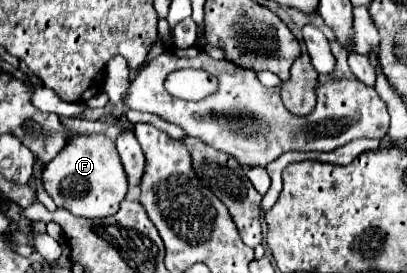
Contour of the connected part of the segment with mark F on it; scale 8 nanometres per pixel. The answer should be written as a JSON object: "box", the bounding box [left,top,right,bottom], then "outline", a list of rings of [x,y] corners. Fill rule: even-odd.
{"box":[42,134,128,218],"outline":[[[100,134],[80,136],[68,144],[68,148],[44,166],[42,184],[58,208],[66,208],[82,218],[104,218],[116,214],[128,188],[126,172],[120,164],[114,142]]]}

